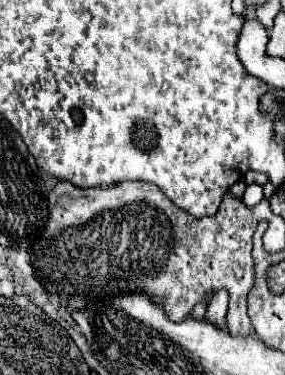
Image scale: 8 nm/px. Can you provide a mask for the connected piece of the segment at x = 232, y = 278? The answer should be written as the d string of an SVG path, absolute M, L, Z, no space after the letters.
M67 180L57 182L49 194L49 224L45 226L41 240L33 244L33 268L45 288L57 288L61 292L61 306L67 310L79 310L89 306L95 298L109 294L123 294L131 290L143 290L163 304L167 316L175 322L187 318L197 302L205 296L211 298L217 290L229 290L227 328L237 334L253 334L251 320L247 316L247 292L253 288L253 258L251 238L261 218L269 216L269 200L263 198L253 208L247 208L243 200L231 192L223 196L223 202L215 216L193 218L179 206L175 206L155 184L149 182L121 182L115 186L77 188Z

